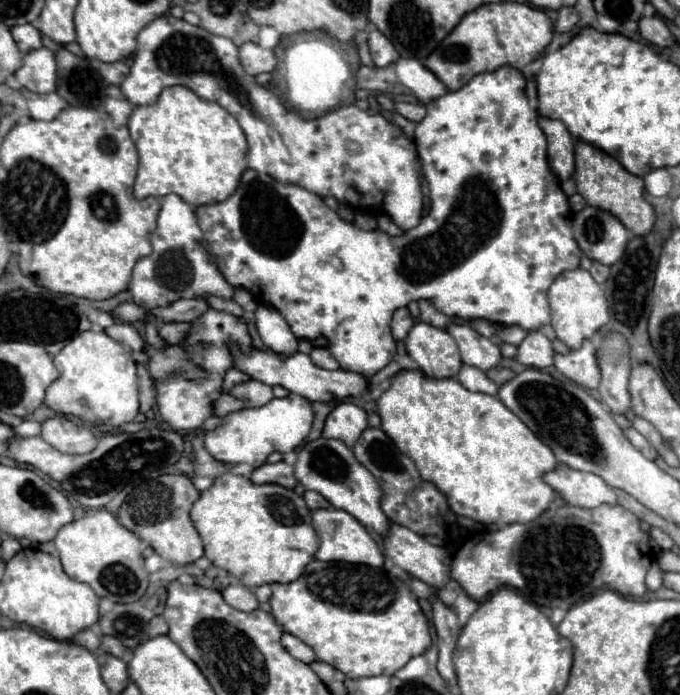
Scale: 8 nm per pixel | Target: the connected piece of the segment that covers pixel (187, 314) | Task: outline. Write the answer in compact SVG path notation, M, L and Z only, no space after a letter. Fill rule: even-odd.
M179 299L169 307L159 307L159 309L153 309L151 313L163 323L171 323L171 321L195 321L207 309L209 305L203 299Z

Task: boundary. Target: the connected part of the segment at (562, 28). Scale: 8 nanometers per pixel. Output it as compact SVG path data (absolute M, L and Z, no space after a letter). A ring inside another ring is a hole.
M563 7L563 9L559 9L559 19L557 19L557 23L555 23L555 35L561 35L561 33L565 33L565 31L571 31L571 29L575 27L577 19L579 19L579 15L575 13L573 7Z

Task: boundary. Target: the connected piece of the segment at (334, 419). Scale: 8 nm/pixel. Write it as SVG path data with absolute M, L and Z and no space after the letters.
M339 403L325 419L323 437L339 439L347 447L353 447L367 427L367 413L361 407L353 403Z

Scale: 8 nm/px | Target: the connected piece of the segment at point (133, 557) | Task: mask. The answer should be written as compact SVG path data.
M105 509L91 511L83 519L75 519L59 529L53 545L61 557L61 565L71 579L89 583L99 597L107 597L115 603L133 603L147 591L149 573L143 567L141 541L119 525L119 521Z

